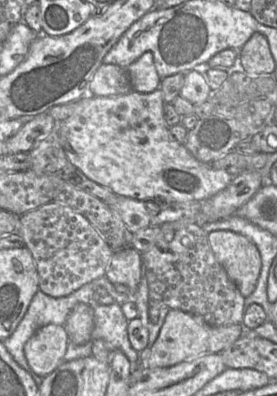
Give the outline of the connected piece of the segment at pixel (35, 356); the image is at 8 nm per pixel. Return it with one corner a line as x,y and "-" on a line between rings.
49,324
38,329
24,346
24,355
33,372
44,378
62,365
70,341
63,325

